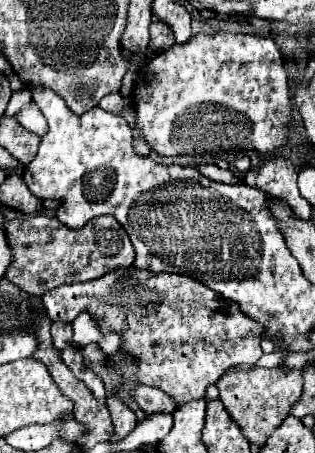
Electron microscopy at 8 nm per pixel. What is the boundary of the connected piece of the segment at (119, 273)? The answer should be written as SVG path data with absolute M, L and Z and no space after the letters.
M136 266L116 268L94 282L58 286L46 292L42 296L42 302L50 320L72 322L80 312L88 312L94 320L98 320L102 334L116 332L122 338L126 354L132 356L132 364L136 364L136 382L160 388L178 406L190 400L204 398L206 388L214 384L214 380L218 380L228 368L240 364L256 364L262 356L260 342L264 326L246 316L236 302L224 300L212 288L186 274L156 274L152 270L142 270Z

